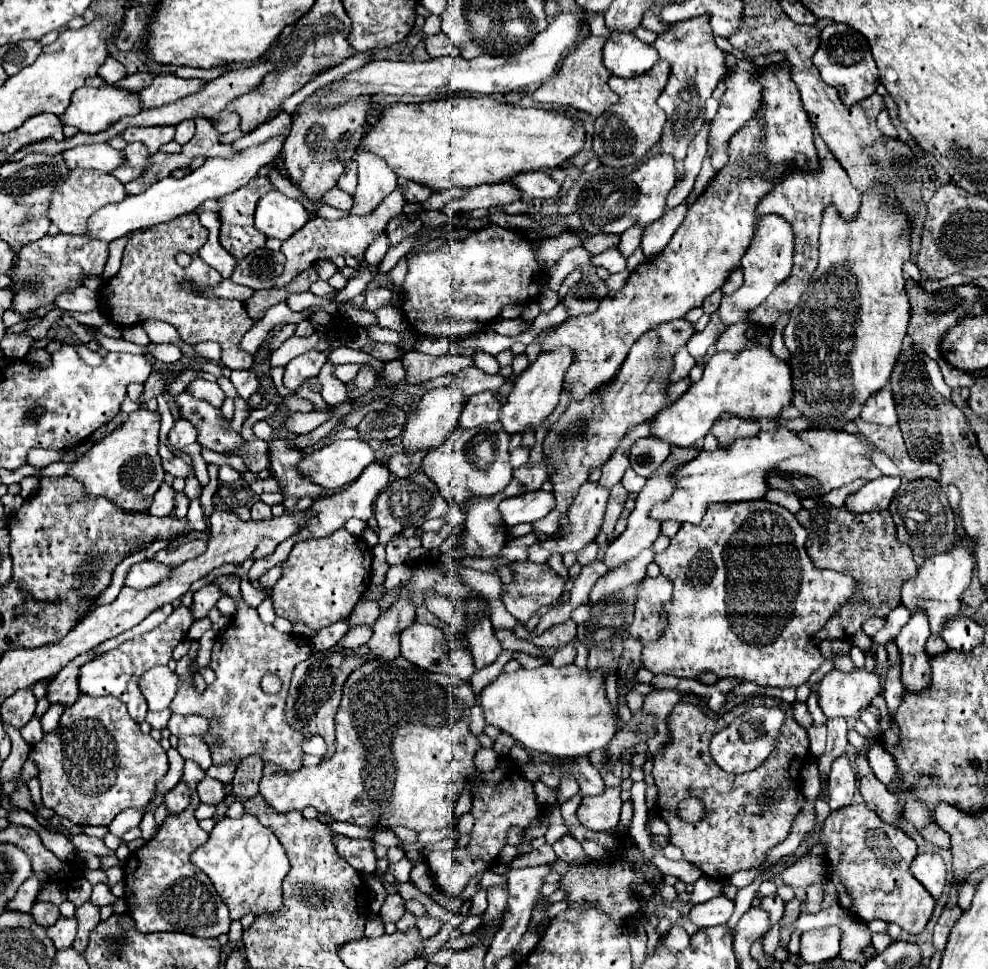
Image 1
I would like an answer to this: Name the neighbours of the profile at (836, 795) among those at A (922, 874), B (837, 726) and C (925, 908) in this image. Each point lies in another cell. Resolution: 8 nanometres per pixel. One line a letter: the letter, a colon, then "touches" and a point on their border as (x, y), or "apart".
A: apart
B: touches (833, 761)
C: touches (844, 805)

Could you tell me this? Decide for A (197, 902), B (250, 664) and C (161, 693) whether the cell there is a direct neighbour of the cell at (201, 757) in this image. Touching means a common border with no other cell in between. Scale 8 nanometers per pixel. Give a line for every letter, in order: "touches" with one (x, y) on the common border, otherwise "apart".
A: touches (196, 764)
B: touches (209, 748)
C: apart

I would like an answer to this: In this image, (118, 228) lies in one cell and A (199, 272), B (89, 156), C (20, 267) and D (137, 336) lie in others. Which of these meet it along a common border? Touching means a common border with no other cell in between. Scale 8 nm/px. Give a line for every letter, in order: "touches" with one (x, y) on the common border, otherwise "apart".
A: touches (164, 222)
B: apart
C: touches (97, 238)
D: apart

